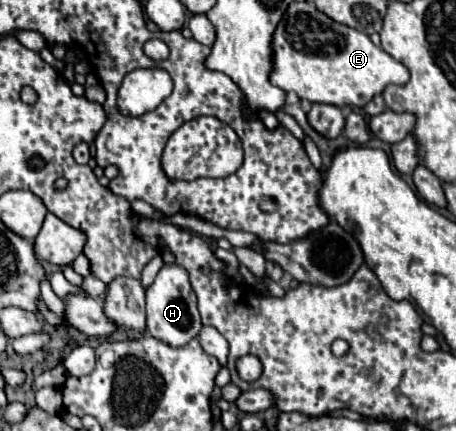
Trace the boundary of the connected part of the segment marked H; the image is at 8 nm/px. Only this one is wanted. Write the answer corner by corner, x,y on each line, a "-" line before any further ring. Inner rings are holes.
165,264
155,282
147,288
147,330
153,338
165,342
171,348
181,348
187,342
191,342
199,332
203,324
197,312
197,300
189,284
189,276
185,268
175,264

